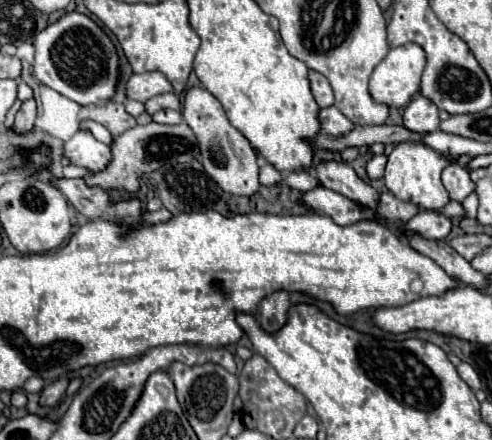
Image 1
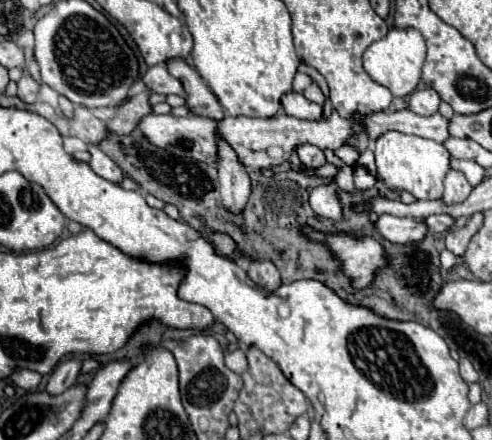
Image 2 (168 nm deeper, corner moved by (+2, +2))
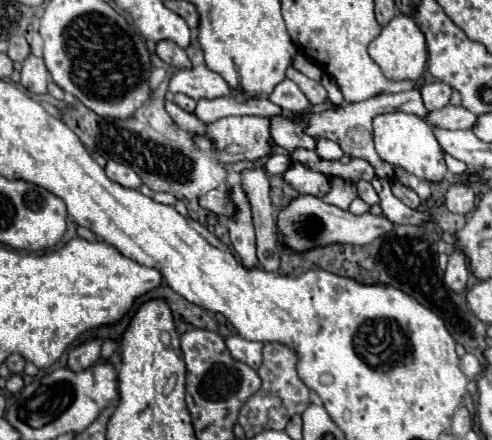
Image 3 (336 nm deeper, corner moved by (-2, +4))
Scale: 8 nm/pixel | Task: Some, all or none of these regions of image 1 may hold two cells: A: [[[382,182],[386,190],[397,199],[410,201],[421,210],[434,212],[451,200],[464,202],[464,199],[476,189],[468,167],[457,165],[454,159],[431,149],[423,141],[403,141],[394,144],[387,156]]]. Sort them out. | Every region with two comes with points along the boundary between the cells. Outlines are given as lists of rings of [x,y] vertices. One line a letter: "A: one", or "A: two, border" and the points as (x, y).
A: two, border (453, 163), (450, 163), (440, 176), (440, 180), (450, 200)

